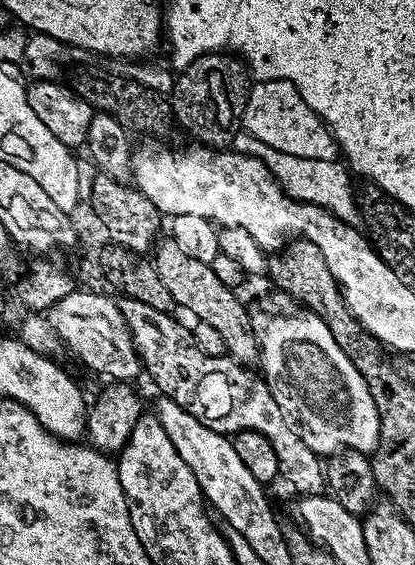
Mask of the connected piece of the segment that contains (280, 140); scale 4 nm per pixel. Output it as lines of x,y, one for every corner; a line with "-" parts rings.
257,81
252,87
242,114
245,133
256,136
269,147
301,159
336,160
340,151
333,131
322,121
290,81

